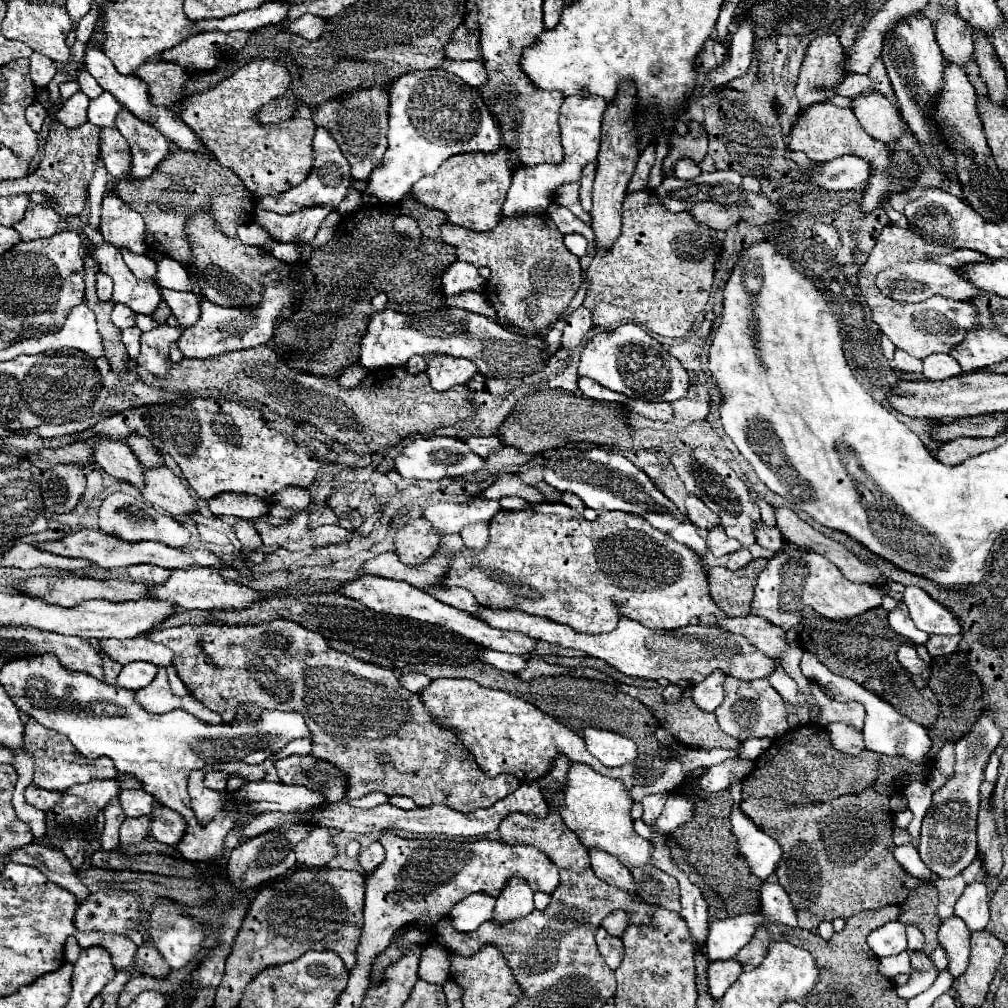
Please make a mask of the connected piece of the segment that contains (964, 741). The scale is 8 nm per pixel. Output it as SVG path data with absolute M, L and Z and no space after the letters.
M994 710L982 712L974 726L970 726L968 734L964 734L956 746L956 764L954 776L948 778L944 786L940 786L932 794L932 804L922 820L922 836L918 844L918 854L922 862L940 878L952 878L962 874L966 866L976 858L976 816L978 816L978 792L982 784L984 768L990 760L990 754L1002 740L1002 730L996 726L992 718Z

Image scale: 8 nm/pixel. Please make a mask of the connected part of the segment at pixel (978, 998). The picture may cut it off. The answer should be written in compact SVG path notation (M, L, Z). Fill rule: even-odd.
M972 932L970 944L970 964L962 978L954 982L964 1006L980 1006L986 1000L988 986L994 978L994 972L1004 956L1004 944L994 938L990 932Z

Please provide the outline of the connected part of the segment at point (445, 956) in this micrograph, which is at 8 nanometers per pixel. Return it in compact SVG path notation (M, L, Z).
M438 942L428 944L422 952L418 974L430 984L444 984L450 976L450 954Z

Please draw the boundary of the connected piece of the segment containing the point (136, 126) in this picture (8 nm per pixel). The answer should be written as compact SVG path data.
M120 110L116 116L116 128L126 138L132 154L130 178L146 178L154 172L154 166L166 158L168 140L154 128L136 118L128 110Z

